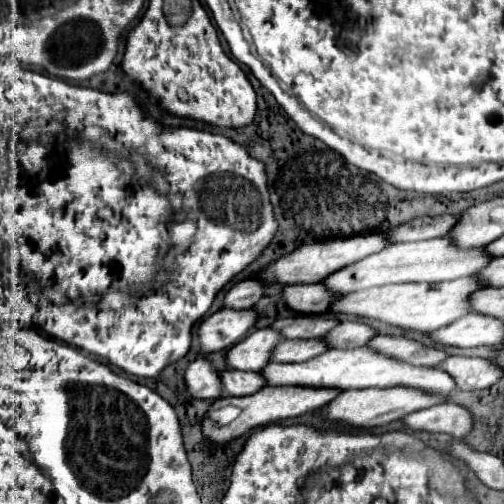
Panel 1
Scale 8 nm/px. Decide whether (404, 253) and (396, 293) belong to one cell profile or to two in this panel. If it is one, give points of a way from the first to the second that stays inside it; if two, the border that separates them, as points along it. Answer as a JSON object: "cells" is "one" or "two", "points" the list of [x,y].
{"cells":"two","points":[[339,296],[357,290],[364,290],[391,284],[406,284],[419,282],[439,283],[456,280],[457,278],[462,277],[474,276]]}

